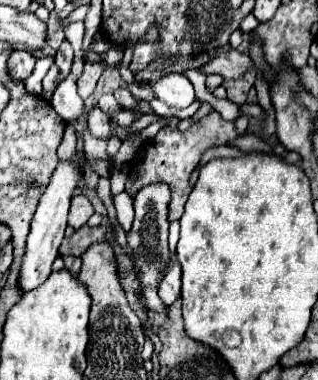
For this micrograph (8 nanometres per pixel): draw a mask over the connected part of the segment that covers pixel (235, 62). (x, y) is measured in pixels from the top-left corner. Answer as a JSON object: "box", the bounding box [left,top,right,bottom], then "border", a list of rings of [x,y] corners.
{"box":[199,49,253,79],"border":[[[231,49],[231,51],[225,51],[225,53],[217,53],[199,71],[203,75],[207,75],[207,73],[219,73],[219,75],[223,75],[227,79],[239,79],[239,77],[243,77],[243,73],[251,65],[253,65],[253,61],[251,61],[249,55],[243,55],[243,53],[235,51],[235,49]]]}

